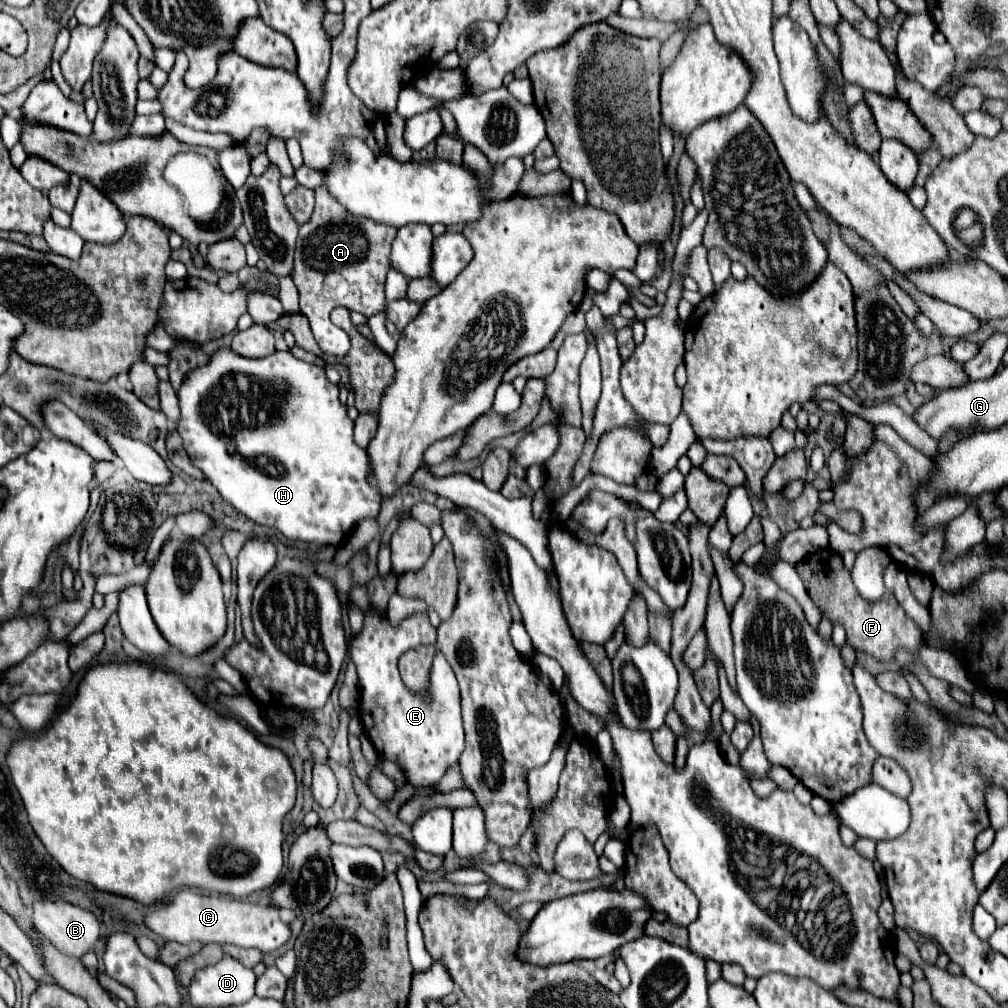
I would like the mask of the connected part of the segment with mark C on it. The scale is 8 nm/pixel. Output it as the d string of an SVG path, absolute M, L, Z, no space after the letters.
M182 889L170 905L152 909L146 915L146 925L164 937L166 941L190 943L232 943L238 947L254 947L262 953L270 953L280 945L288 943L292 937L290 923L282 921L280 909L276 905L258 905L242 899L230 899L220 895L200 895L190 889Z

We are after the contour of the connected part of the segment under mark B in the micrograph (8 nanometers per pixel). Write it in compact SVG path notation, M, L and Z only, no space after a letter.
M58 901L58 903L34 903L34 915L32 915L32 921L34 921L34 927L46 935L50 939L50 943L64 955L70 955L70 957L82 957L86 955L94 943L98 941L98 935L100 935L100 925L96 921L96 917L86 911L86 909L80 909L76 905L70 905L66 901Z

